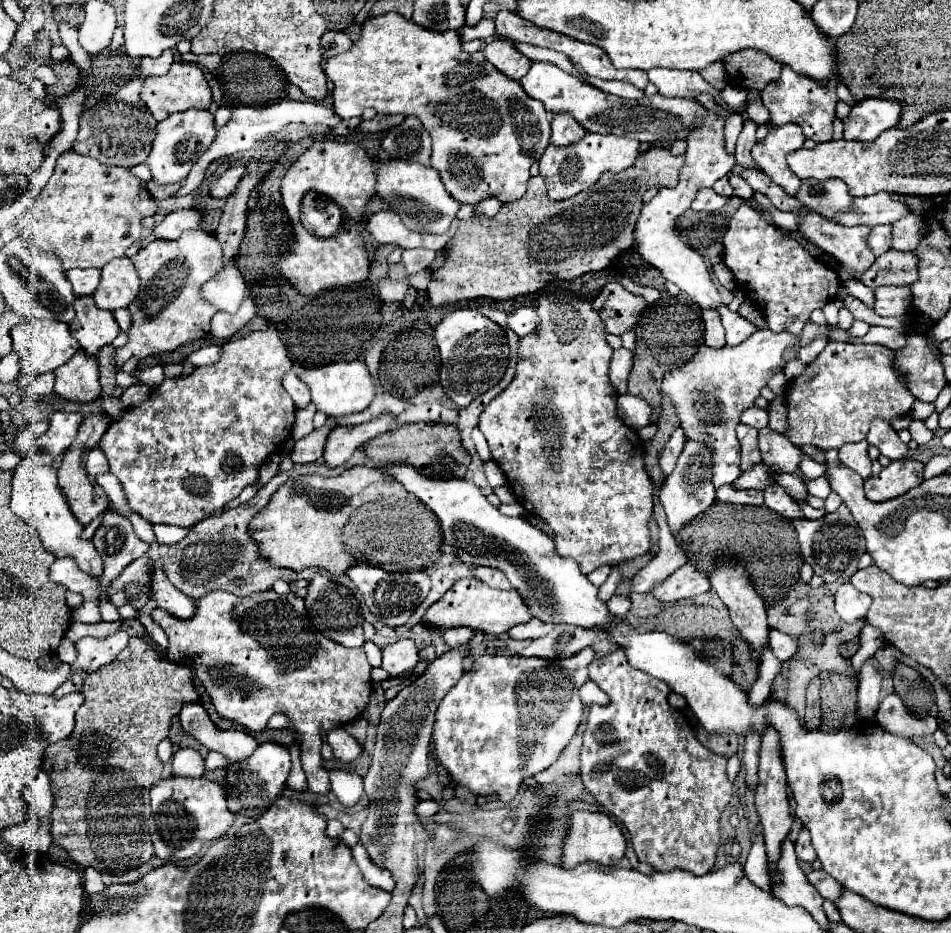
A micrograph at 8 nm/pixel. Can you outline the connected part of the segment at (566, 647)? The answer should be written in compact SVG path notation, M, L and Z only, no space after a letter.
M555 625L553 631L541 639L533 639L519 655L523 657L541 657L547 661L567 659L577 655L583 647L607 639L599 629L581 629L575 625Z

